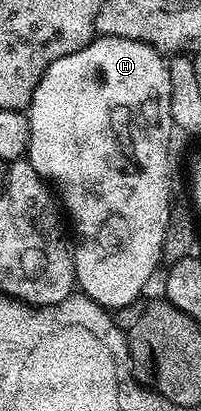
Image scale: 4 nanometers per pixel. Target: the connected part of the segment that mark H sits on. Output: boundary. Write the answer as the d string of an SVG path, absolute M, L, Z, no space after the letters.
M116 36L93 38L91 43L78 49L78 53L70 53L50 64L34 89L26 114L30 121L30 145L26 158L34 165L41 179L54 188L63 210L67 214L68 211L72 214L72 223L76 226L77 237L80 238L74 243L72 253L72 264L76 270L76 287L99 307L113 309L112 307L130 306L143 293L144 286L151 281L156 266L161 266L162 241L166 237L168 222L174 210L172 179L168 176L168 146L172 143L174 128L170 117L170 73L165 56L150 44L138 40L119 39Z

